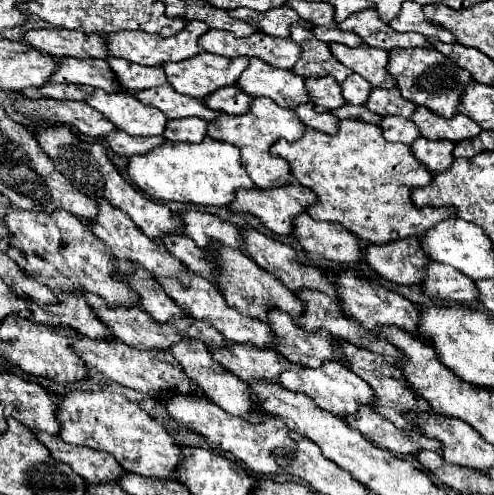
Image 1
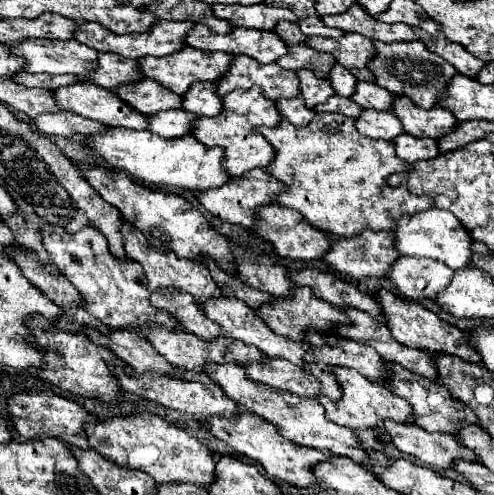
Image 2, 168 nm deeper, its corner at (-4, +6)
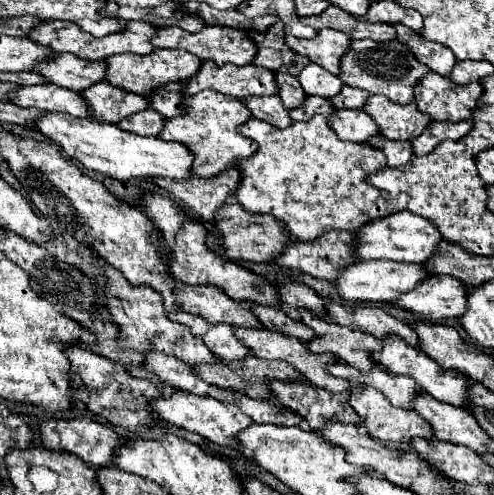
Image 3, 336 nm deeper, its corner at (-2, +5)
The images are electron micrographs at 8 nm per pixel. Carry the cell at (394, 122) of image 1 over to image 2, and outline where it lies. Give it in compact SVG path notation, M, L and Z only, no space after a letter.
M362 109L360 117L356 119L356 129L364 137L386 141L392 141L394 137L404 133L400 121L392 117L392 111L376 111L376 109Z

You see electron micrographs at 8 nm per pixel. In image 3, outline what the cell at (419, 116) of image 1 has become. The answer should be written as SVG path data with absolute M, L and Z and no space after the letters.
M370 96L364 110L378 122L380 134L390 140L414 140L432 122L430 114L420 112L414 102L402 106L386 96Z

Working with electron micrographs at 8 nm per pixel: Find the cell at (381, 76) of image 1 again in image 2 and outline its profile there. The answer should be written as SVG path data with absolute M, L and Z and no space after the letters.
M344 33L340 39L330 37L308 37L308 47L330 53L338 65L346 67L358 81L372 81L372 73L368 71L366 63L374 57L374 45L368 37L360 37L356 33Z

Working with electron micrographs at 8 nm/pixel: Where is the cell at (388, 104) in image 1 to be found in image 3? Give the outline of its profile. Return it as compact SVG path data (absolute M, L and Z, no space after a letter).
M342 86L340 94L336 94L332 100L334 108L342 110L342 108L362 108L370 98L370 92L366 90L358 90L358 88L352 88L352 86Z

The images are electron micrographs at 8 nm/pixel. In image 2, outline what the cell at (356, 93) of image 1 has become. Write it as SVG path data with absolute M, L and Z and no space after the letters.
M334 65L334 67L332 67L332 73L328 73L326 79L330 81L330 85L332 85L332 89L334 89L336 95L340 95L340 97L350 97L350 95L354 93L356 77L354 77L348 69L344 69L344 67L340 67L340 65Z

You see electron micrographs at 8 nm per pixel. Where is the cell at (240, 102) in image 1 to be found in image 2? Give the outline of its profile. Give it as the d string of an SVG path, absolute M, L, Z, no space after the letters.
M194 83L182 95L182 109L194 113L196 117L216 117L222 113L222 101L212 83Z

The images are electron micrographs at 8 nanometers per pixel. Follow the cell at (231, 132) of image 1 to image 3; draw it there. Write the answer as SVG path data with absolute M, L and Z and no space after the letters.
M202 90L194 96L186 96L184 104L186 104L186 114L168 118L158 138L186 144L186 148L192 150L196 156L194 174L198 178L214 178L214 174L220 174L228 168L236 168L238 160L254 156L258 144L250 142L250 138L244 138L238 132L238 128L252 118L248 106L242 100L230 98L214 90Z

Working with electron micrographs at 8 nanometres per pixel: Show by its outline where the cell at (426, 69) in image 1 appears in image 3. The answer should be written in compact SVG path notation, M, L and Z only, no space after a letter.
M358 40L358 42L352 42L350 54L342 58L340 80L348 86L368 90L370 94L384 94L398 104L410 104L414 102L414 88L428 72L430 68L418 62L414 54L406 50L406 46L398 40L390 40L390 42Z

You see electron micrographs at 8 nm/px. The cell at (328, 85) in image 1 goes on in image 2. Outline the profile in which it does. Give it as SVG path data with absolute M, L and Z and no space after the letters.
M298 69L296 75L300 79L300 95L304 97L308 109L316 107L318 103L324 103L328 97L334 95L334 89L330 87L328 79L318 79L308 69Z

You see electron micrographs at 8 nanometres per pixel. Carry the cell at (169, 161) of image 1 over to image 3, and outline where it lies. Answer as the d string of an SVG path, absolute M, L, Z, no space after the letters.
M50 114L36 122L36 128L54 144L62 148L62 152L76 162L82 162L84 168L94 170L102 176L110 176L116 180L134 180L134 178L174 178L188 180L192 178L192 162L194 154L186 150L182 142L166 142L162 138L146 138L138 134L130 134L116 124L94 122L84 118L74 118L70 114Z

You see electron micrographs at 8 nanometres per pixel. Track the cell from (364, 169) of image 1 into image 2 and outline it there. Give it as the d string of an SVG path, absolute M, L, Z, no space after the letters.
M316 113L306 127L280 121L276 127L260 127L258 131L276 151L268 169L270 175L288 187L276 197L276 203L298 209L312 227L332 237L354 237L364 229L392 231L402 215L432 207L430 197L412 195L406 185L394 189L386 183L388 175L406 171L410 165L396 157L396 149L390 141L360 135L352 117Z

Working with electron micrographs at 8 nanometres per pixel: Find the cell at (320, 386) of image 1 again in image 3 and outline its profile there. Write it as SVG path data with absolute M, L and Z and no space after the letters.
M356 386L350 390L350 406L354 408L356 414L360 414L360 418L368 420L368 434L372 438L384 440L384 442L408 442L410 438L432 438L432 428L430 424L416 414L414 410L402 410L392 406L378 390L372 390L370 386Z

